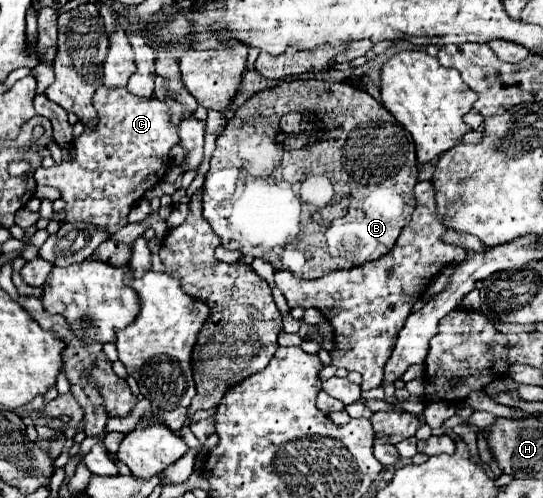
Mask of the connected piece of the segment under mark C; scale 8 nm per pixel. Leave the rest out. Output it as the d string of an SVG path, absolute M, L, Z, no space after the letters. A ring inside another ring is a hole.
M100 85L100 87L96 89L96 93L94 93L92 103L94 103L94 109L96 109L96 113L98 113L98 123L92 125L92 127L86 127L84 133L74 139L74 143L72 143L74 157L68 159L68 161L56 163L56 165L50 167L50 169L38 169L38 171L34 173L34 177L36 177L36 183L38 183L38 185L50 185L50 187L60 189L62 199L64 199L64 203L66 203L66 207L64 207L64 215L66 215L64 223L90 223L90 225L94 225L94 227L98 227L98 229L102 229L102 231L116 233L118 229L122 229L122 227L128 223L128 221L126 221L128 211L144 197L144 193L146 193L148 189L156 187L156 185L164 179L164 175L166 175L166 171L168 171L168 165L170 165L170 149L180 143L180 135L178 135L178 125L172 125L172 121L170 121L170 107L168 107L168 103L166 103L166 101L160 101L160 99L156 99L156 97L136 97L136 95L132 95L126 87L104 87L104 85Z

